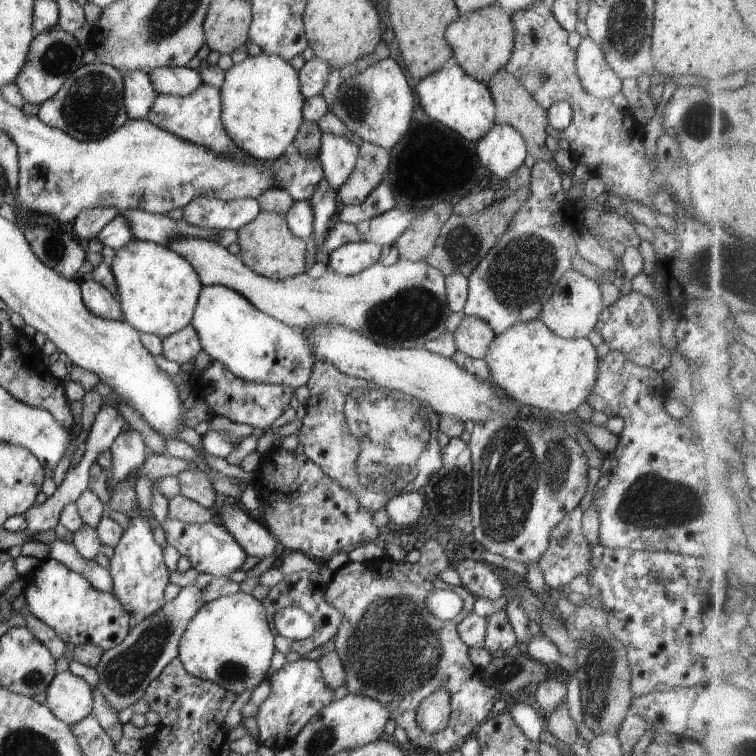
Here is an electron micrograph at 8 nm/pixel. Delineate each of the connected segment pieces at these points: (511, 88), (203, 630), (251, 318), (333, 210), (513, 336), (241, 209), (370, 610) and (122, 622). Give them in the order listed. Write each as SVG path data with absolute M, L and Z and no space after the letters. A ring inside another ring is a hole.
M500 68L490 80L482 80L486 88L490 91L495 104L495 124L508 124L513 126L526 141L528 160L524 166L532 168L535 162L553 160L551 152L544 142L548 136L547 127L548 116L547 109L542 108L537 100L522 86L522 83L511 74L508 74L504 68Z
M238 591L204 603L192 616L178 644L178 660L192 676L210 680L228 692L240 694L248 688L256 688L265 680L276 652L275 635L272 624L266 620L263 601Z
M224 285L202 286L198 300L196 300L191 325L198 334L202 350L211 356L213 362L228 368L234 376L238 376L246 382L280 384L280 386L290 386L290 388L296 389L307 384L313 371L316 358L314 358L312 348L310 348L303 332L296 330L296 328L290 328L287 324L278 322L274 317L260 312L239 292L234 292Z
M322 177L320 184L314 188L309 202L312 210L314 210L312 232L314 232L314 242L316 244L315 260L328 265L329 254L322 252L322 246L324 246L324 242L328 238L328 232L332 230L334 222L338 221L338 212L341 206L338 192L330 186L326 178Z
M538 318L527 323L516 323L510 326L506 332L495 334L484 362L490 368L490 376L492 376L494 384L498 388L502 388L516 402L536 409L543 409L546 412L568 414L574 412L582 402L586 402L596 384L598 362L600 362L598 352L599 350L596 350L596 347L590 343L588 337L565 339L556 336Z
M198 197L188 202L182 210L184 222L196 228L238 231L252 222L260 214L261 208L253 198L225 201Z
M435 531L420 549L421 557L415 563L408 561L394 561L388 556L376 558L362 563L346 563L333 573L332 580L327 584L324 592L324 600L332 608L340 610L344 614L344 622L338 630L335 638L335 651L346 670L346 682L348 695L355 694L372 698L380 704L384 704L390 710L390 718L406 732L407 738L416 746L418 752L425 754L428 750L430 754L450 755L456 748L460 748L472 730L477 728L486 720L490 714L494 703L501 698L500 693L494 688L485 685L479 678L479 670L472 664L468 656L468 648L457 628L461 620L464 620L472 611L477 596L474 596L465 587L457 588L450 586L445 581L440 580L440 572L450 567L446 558L446 548L435 538ZM432 590L445 590L454 592L462 598L462 610L458 612L456 618L444 621L432 616L430 610L426 608L426 598ZM446 688L450 692L450 706L452 714L448 720L448 726L438 733L425 733L416 722L416 710L422 700L436 690Z
M46 558L35 570L29 578L24 600L28 610L66 644L95 644L106 651L120 644L131 629L128 612L112 593L94 588L84 576L68 570L56 560Z

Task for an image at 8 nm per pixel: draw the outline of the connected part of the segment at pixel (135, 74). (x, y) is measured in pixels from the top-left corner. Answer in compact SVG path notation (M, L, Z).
M142 71L124 72L124 108L130 120L146 119L158 93L148 75Z

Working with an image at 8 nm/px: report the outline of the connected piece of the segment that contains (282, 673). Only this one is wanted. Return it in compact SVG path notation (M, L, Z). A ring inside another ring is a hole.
M291 658L291 661L278 672L274 672L269 678L271 692L258 706L256 722L258 723L258 742L268 746L274 751L290 747L298 732L310 722L310 718L320 712L324 706L328 706L334 700L332 688L324 684L320 666L315 660L304 658Z

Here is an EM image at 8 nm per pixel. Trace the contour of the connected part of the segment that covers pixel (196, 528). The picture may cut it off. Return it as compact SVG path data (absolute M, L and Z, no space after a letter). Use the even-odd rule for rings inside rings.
M166 516L162 523L162 530L164 530L164 538L166 538L167 544L174 546L180 552L180 556L187 558L191 567L196 568L200 573L210 573L215 577L227 578L237 569L242 568L242 564L246 562L248 554L240 548L234 537L220 522L188 524Z

